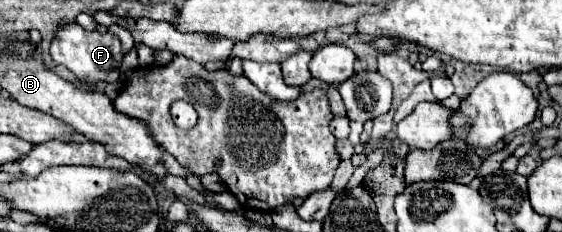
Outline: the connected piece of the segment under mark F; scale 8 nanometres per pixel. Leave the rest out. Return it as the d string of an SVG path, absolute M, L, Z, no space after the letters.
M75 21L61 23L55 31L55 37L51 39L51 59L57 65L65 65L69 71L73 71L79 79L87 79L91 83L105 81L113 83L119 81L119 67L123 61L123 49L119 43L119 37L111 33L99 33L99 31L85 31Z

